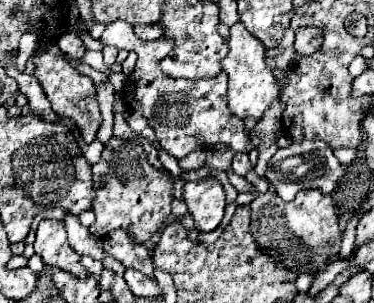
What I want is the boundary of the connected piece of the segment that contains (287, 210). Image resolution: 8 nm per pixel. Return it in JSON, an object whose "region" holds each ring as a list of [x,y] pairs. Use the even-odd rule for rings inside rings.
{"region":[[[228,170],[226,174],[230,184],[236,186],[238,192],[254,194],[254,200],[248,204],[248,208],[252,212],[250,232],[254,234],[256,244],[271,258],[282,262],[288,270],[296,274],[314,274],[330,262],[332,254],[340,250],[342,232],[338,228],[338,214],[330,196],[322,194],[320,190],[300,190],[292,202],[284,202],[278,194],[258,192],[246,178],[236,176],[232,170]]]}

